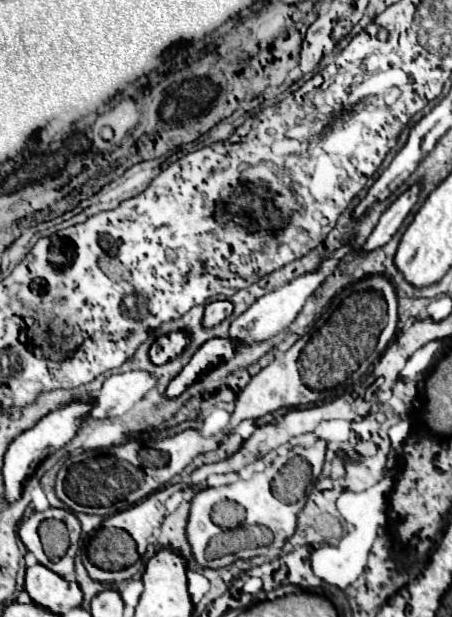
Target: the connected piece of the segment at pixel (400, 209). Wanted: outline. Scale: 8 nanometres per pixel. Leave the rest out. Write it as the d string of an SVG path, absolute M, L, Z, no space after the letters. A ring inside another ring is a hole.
M418 182L412 184L408 190L404 190L388 208L386 212L380 216L380 222L378 226L374 228L374 232L370 234L370 238L366 240L366 244L362 246L364 252L370 252L370 250L376 250L380 246L384 246L392 236L394 232L400 228L400 224L404 222L404 218L408 216L408 212L412 210L412 206L416 204L418 200Z

